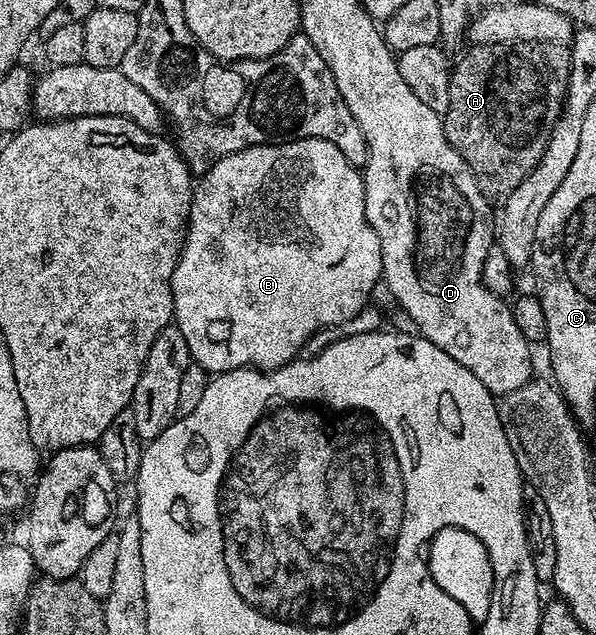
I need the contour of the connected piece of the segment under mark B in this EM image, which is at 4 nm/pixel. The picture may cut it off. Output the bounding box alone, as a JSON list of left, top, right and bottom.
[172,138,383,375]

